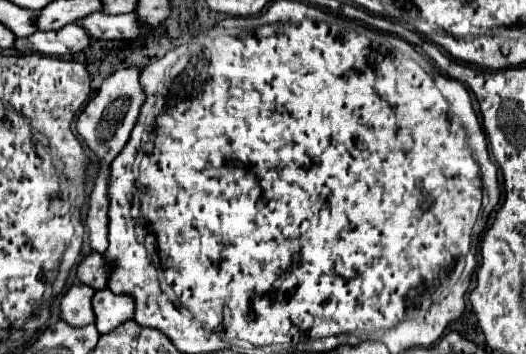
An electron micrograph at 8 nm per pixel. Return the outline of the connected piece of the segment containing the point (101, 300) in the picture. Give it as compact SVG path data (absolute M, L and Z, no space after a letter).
M100 289L92 297L92 309L96 315L96 329L100 333L112 331L116 325L132 319L134 315L134 301L122 299L122 295L114 295L112 291Z

